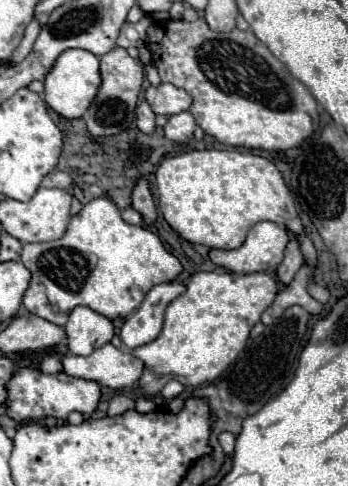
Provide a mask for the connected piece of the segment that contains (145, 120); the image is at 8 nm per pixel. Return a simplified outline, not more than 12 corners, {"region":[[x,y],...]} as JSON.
{"region":[[145,100],[137,106],[137,126],[147,134],[155,130],[155,112]]}

